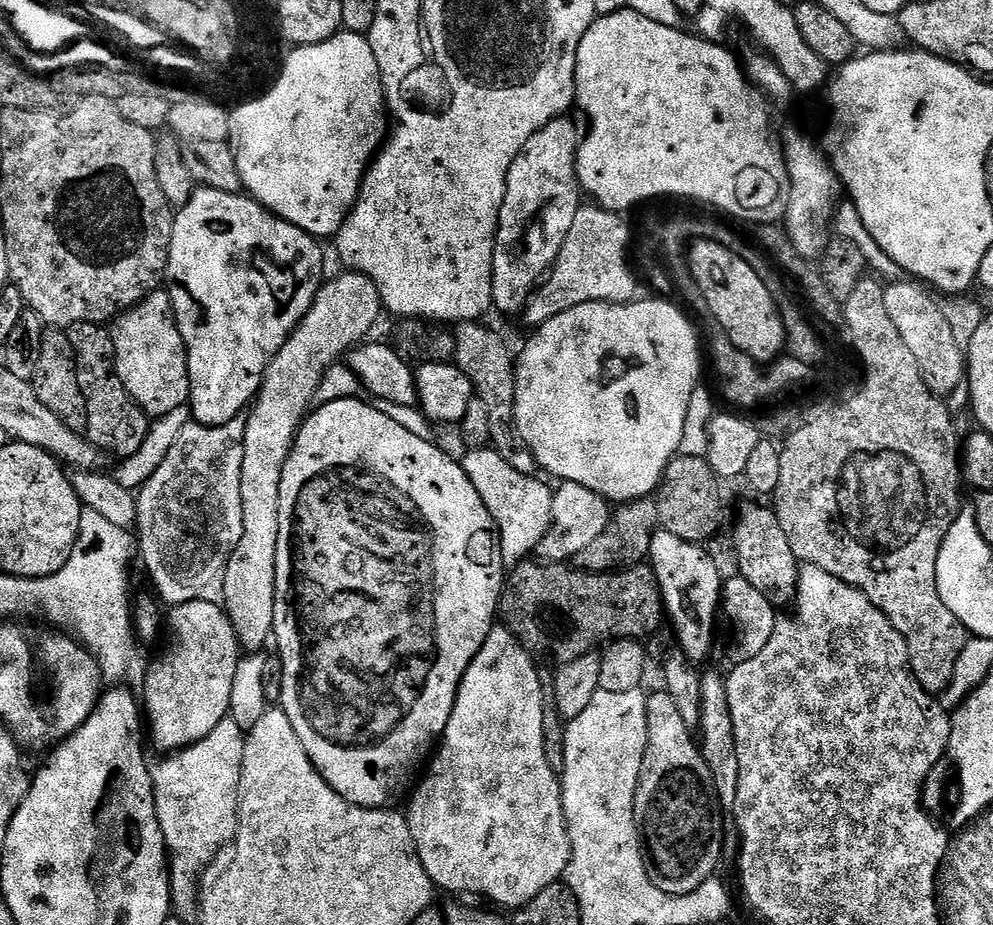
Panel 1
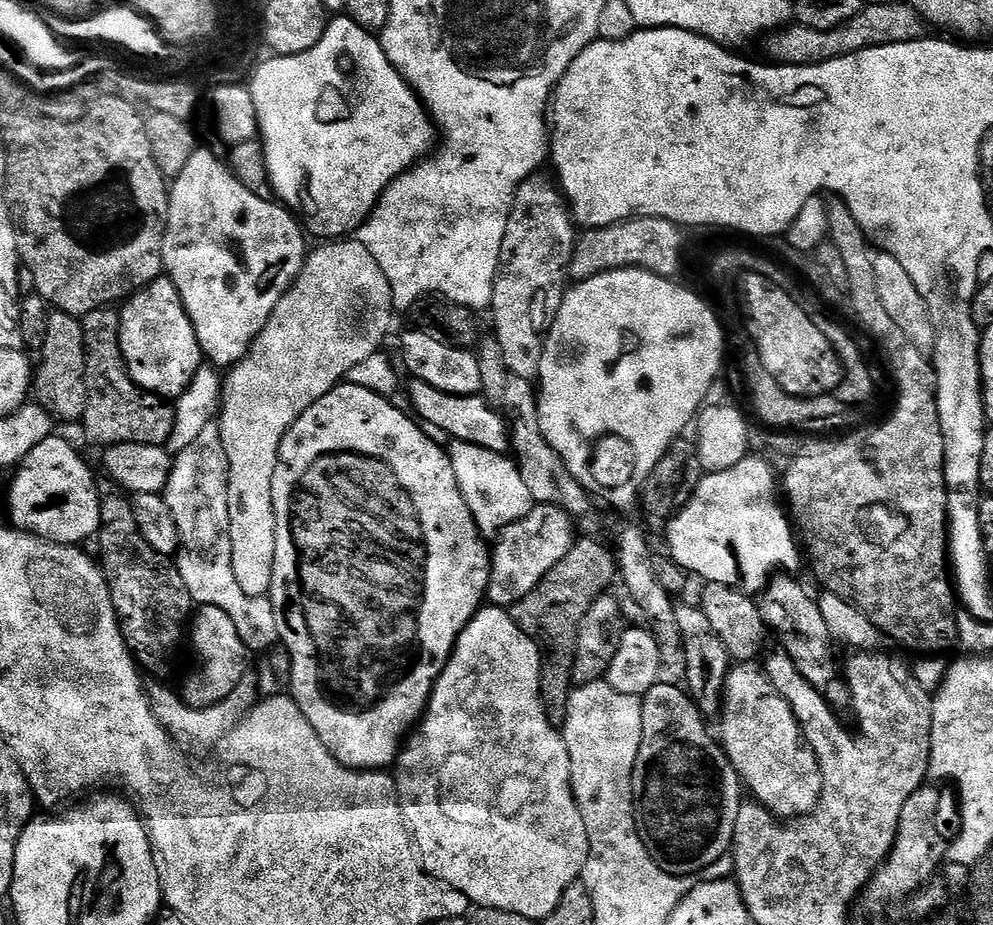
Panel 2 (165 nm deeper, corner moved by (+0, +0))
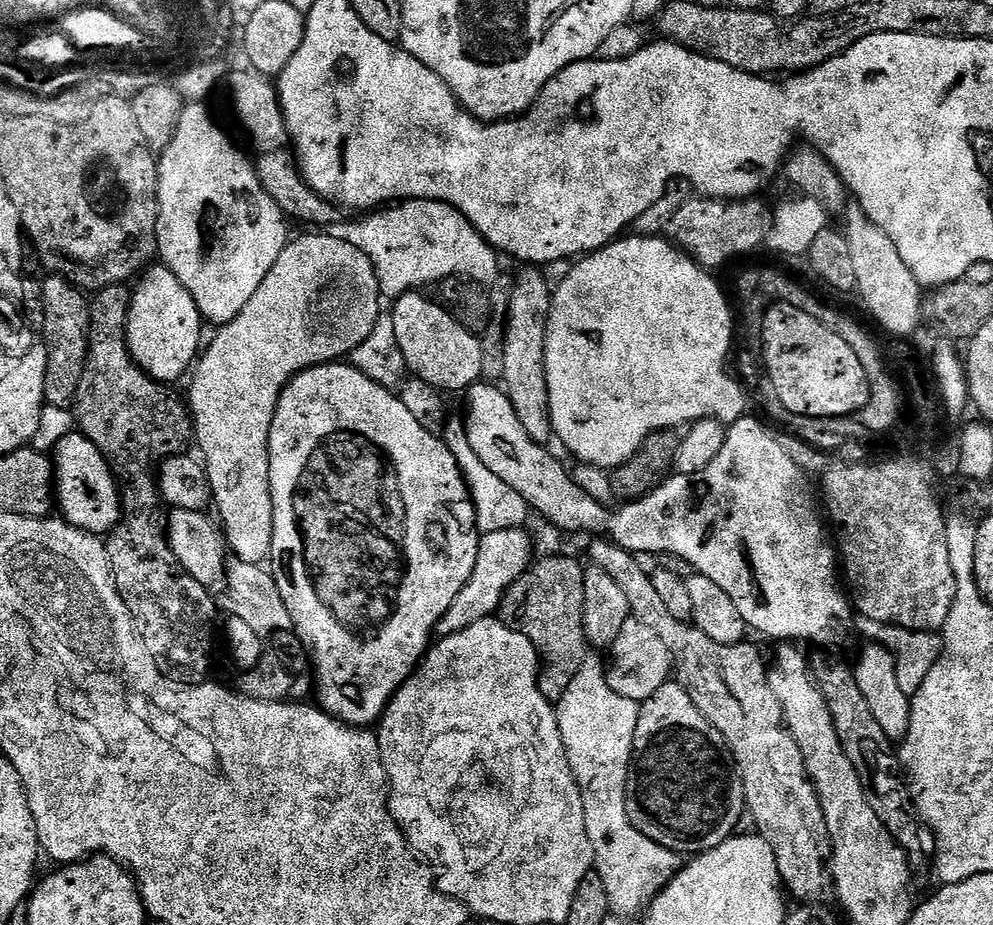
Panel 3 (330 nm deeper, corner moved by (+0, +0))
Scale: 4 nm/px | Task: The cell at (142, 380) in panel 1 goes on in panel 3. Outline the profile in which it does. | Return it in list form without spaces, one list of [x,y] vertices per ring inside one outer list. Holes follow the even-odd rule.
[[[149,267],[142,279],[144,281],[135,285],[132,294],[128,315],[128,348],[141,370],[160,383],[171,385],[172,380],[180,380],[184,375],[185,379],[201,355],[202,317],[194,298],[190,298],[190,290],[174,278],[169,268]]]

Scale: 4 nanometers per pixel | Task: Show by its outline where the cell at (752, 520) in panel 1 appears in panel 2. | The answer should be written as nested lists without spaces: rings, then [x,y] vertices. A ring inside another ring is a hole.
[[[777,574],[768,581],[764,591],[758,597],[760,613],[765,625],[772,628],[780,635],[779,647],[796,664],[796,668],[833,705],[849,699],[847,683],[838,680],[838,660],[832,657],[834,641],[830,634],[830,626],[826,626],[826,618],[822,618],[822,610],[815,599],[808,597],[808,592],[796,581],[797,577],[792,574]]]

